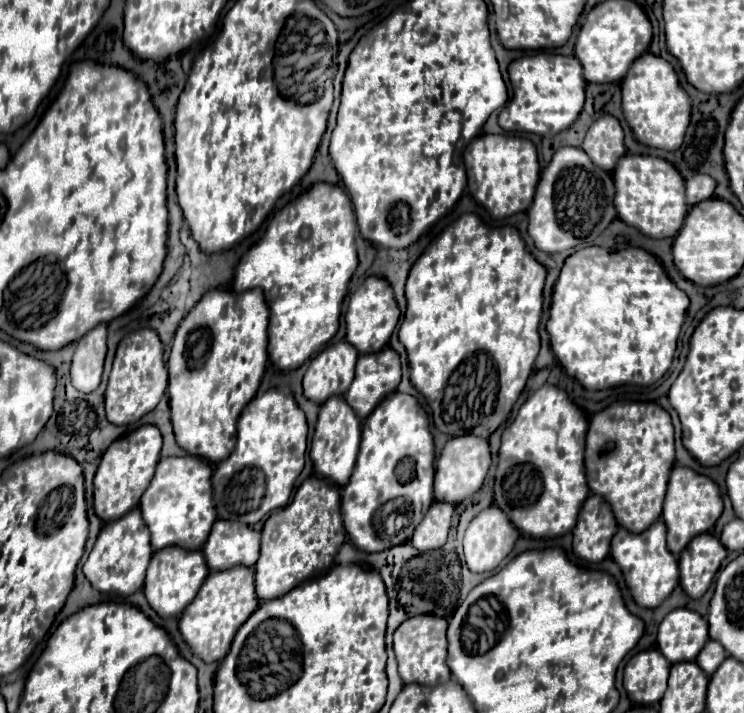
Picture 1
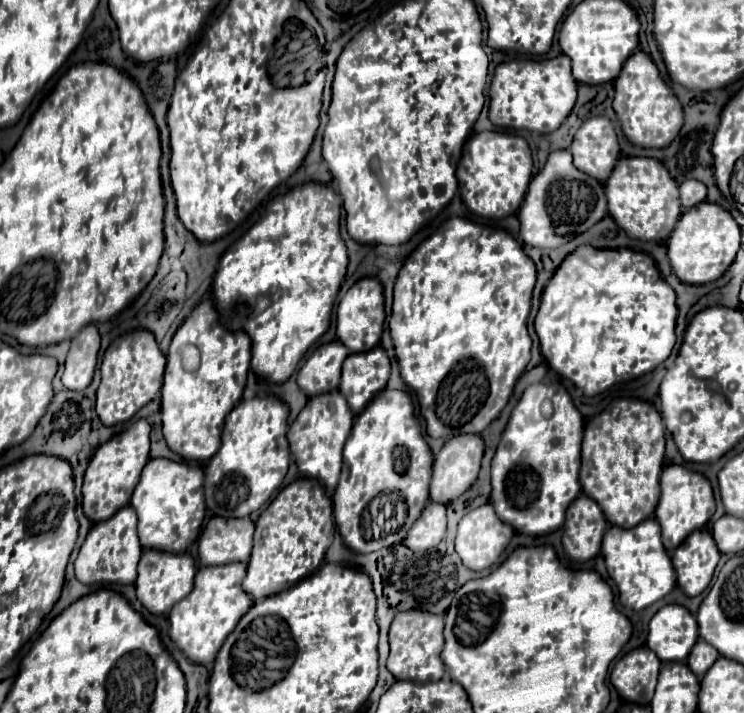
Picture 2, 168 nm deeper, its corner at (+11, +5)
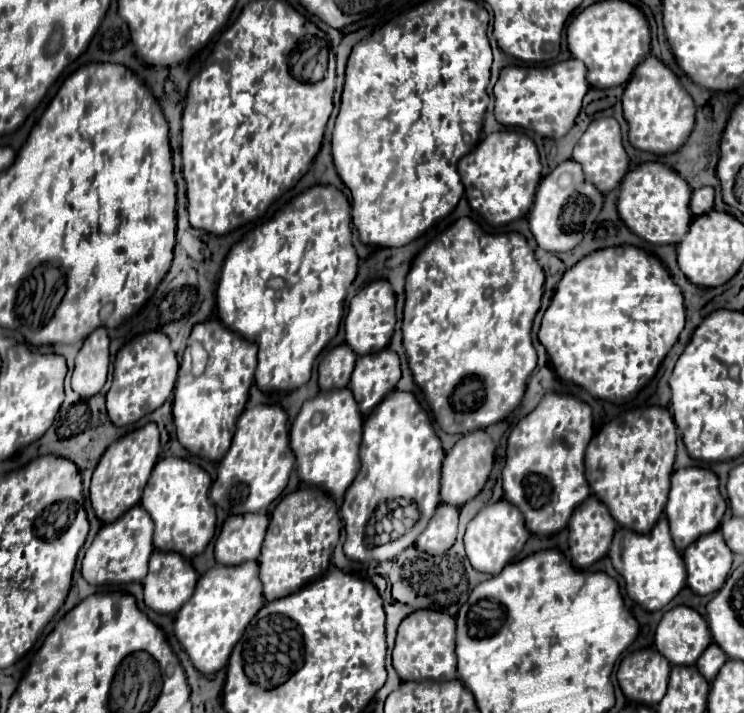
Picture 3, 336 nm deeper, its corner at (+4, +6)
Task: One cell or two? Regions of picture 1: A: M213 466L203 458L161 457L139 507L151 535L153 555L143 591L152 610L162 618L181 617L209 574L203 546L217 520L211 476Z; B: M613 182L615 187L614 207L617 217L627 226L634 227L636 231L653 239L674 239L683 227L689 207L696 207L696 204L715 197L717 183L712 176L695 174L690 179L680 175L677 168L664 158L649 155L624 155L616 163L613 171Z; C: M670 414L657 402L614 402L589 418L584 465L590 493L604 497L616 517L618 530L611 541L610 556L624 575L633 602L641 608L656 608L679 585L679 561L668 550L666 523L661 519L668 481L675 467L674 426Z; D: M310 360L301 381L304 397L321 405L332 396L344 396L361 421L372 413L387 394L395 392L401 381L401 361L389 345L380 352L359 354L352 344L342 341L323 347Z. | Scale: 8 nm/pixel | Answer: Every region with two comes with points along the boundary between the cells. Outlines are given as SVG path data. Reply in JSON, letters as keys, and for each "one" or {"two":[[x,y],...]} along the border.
{"A":{"two":[[153,551],[168,545],[176,545],[185,550],[197,549],[202,551]]},"B":{"two":[[685,179],[684,195],[689,206]]},"C":{"two":[[660,519],[654,521],[641,532],[632,532],[626,527],[619,527]]},"D":{"two":[[359,354],[354,366],[354,378],[344,395]]}}

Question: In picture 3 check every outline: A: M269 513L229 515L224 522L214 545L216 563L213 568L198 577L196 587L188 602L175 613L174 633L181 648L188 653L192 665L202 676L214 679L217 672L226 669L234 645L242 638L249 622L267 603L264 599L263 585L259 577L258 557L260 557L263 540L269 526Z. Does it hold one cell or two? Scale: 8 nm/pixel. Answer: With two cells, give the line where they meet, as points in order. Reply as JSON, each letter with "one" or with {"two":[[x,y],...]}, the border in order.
{"A":{"two":[[256,561],[248,560],[235,565],[217,564]]}}

